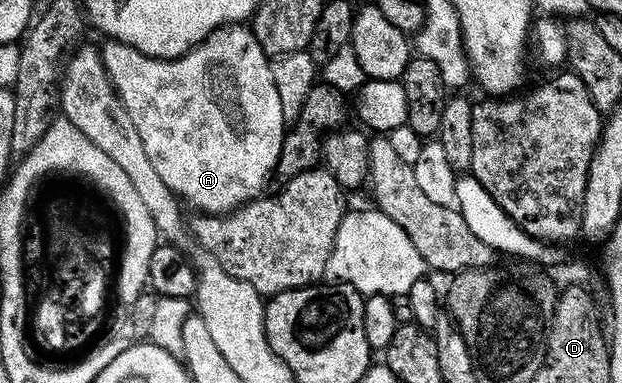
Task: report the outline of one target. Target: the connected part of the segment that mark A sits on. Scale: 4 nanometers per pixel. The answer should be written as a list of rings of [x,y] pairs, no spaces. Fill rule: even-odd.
[[[230,24],[220,26],[217,30],[212,30],[200,44],[181,54],[177,58],[152,58],[146,54],[139,53],[133,46],[128,46],[116,40],[109,40],[100,47],[101,59],[107,68],[110,78],[113,80],[113,86],[121,98],[121,102],[127,108],[139,136],[143,140],[143,148],[147,148],[147,156],[151,164],[155,164],[155,172],[163,176],[163,184],[171,188],[178,199],[190,202],[197,206],[198,211],[206,214],[227,214],[230,210],[236,210],[237,207],[253,201],[262,193],[265,181],[271,178],[276,171],[277,161],[283,148],[283,140],[287,125],[283,120],[282,101],[279,100],[278,89],[275,88],[274,77],[271,76],[271,58],[263,52],[259,40],[255,40],[252,29],[245,24]]]

